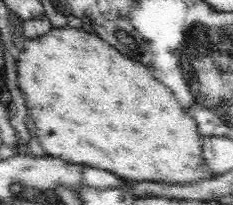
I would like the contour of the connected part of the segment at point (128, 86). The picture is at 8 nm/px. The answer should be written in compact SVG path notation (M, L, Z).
M69 25L53 28L40 40L25 42L16 56L16 65L19 88L25 94L28 114L47 155L71 164L109 170L119 178L134 182L193 186L217 177L205 163L203 136L197 121L175 100L172 91L157 82L141 61L120 53L96 33L89 34Z

